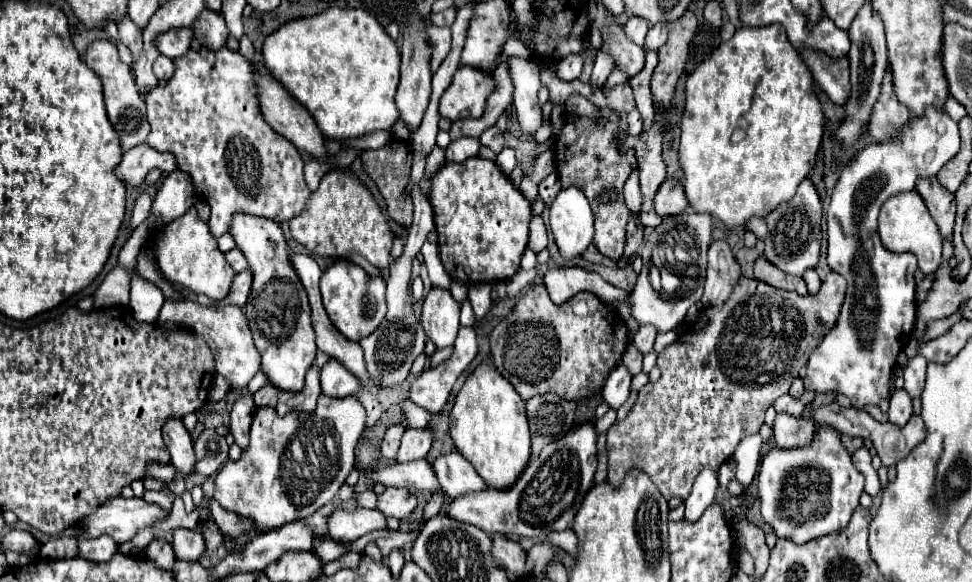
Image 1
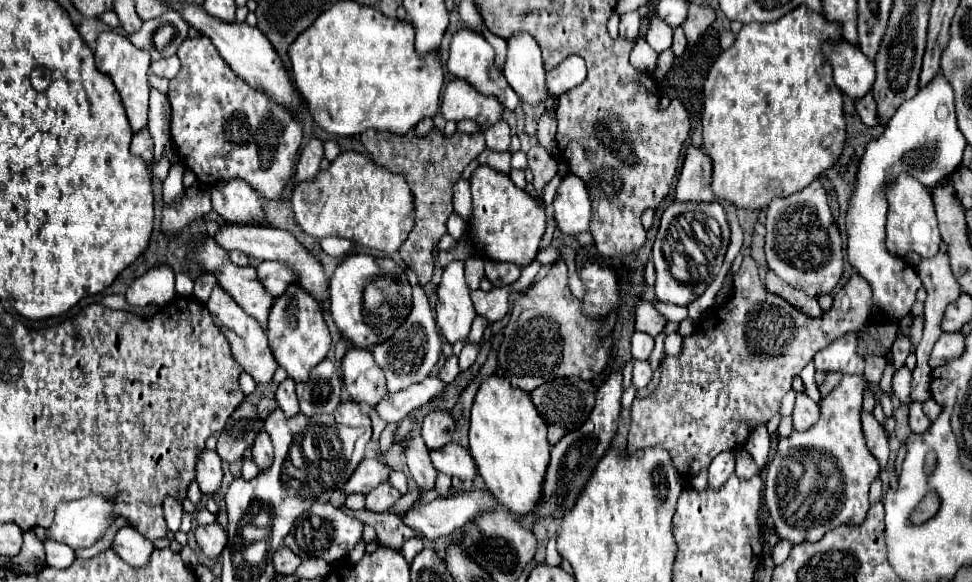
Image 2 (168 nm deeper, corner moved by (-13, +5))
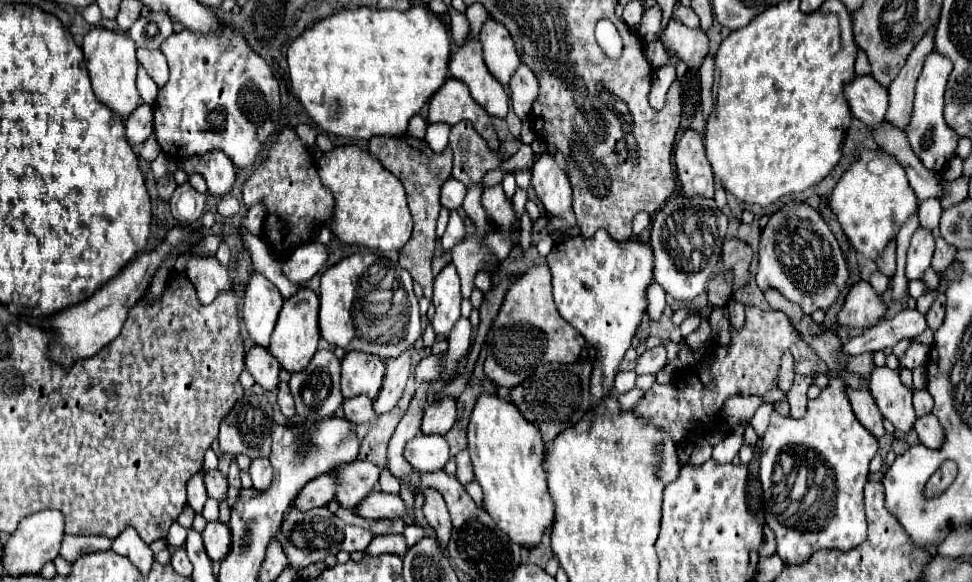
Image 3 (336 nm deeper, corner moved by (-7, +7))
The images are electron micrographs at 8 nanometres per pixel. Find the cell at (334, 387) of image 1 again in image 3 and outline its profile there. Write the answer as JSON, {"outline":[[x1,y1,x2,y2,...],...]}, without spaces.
{"outline":[[347,352,347,356,341,360,341,394,343,394,343,398,353,398,353,396,363,394,363,396,375,400,383,386,383,378,385,378,385,364,375,354]]}

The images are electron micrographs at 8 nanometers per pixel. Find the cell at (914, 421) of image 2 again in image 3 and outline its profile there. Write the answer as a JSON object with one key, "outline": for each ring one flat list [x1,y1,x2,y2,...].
{"outline":[[933,414,919,418,915,424,915,432,919,434,921,444,927,448,935,450,935,448,941,448,941,444,945,442,945,430,939,424,937,416,933,416]]}

